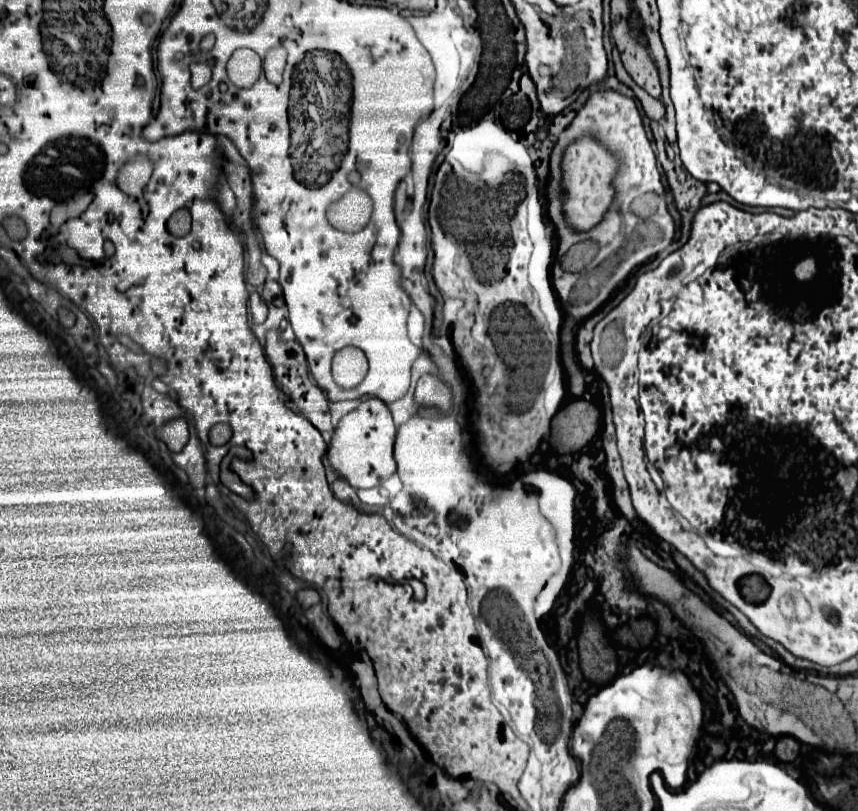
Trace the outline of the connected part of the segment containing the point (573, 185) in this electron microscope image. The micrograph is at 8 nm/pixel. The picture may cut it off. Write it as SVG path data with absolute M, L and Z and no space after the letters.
M582 137L582 139L574 141L566 149L566 157L564 157L562 169L564 169L564 187L568 191L568 199L566 199L564 211L566 211L568 221L576 229L580 229L580 231L590 229L592 225L596 225L602 219L602 215L610 207L612 195L614 195L614 191L610 187L610 181L612 181L612 175L614 175L616 165L618 165L616 163L616 157L612 157L592 137Z

